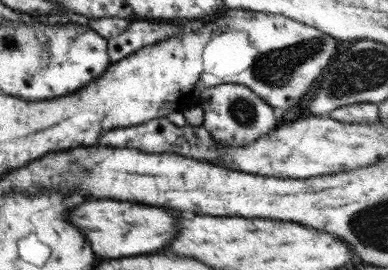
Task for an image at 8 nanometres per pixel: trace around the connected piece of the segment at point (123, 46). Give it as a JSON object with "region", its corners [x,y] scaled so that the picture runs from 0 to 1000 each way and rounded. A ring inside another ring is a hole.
{"region":[[[345,78],[325,100],[317,122],[273,148],[276,204],[286,230],[307,226],[317,207],[327,211],[376,167],[415,152],[423,137],[441,137],[474,107],[513,107],[518,89],[523,85],[513,78],[477,78],[456,93]]]}

